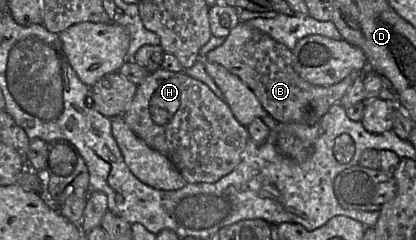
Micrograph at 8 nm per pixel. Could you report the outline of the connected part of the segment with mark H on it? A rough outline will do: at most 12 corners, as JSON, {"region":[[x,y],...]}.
{"region":[[184,71],[137,85],[123,117],[187,183],[214,183],[250,138]]}

